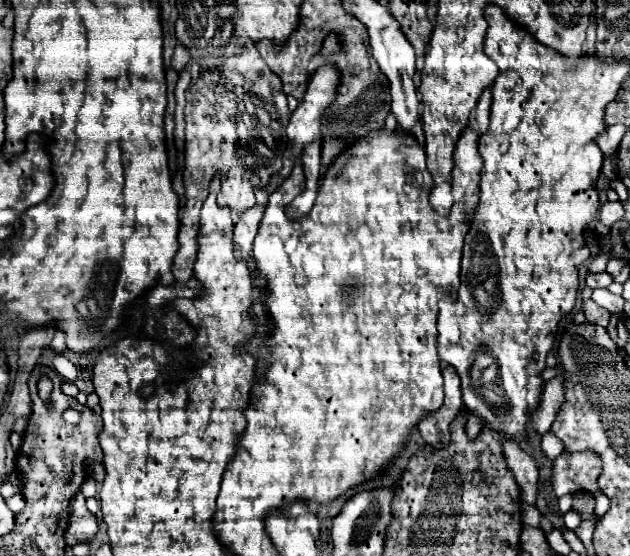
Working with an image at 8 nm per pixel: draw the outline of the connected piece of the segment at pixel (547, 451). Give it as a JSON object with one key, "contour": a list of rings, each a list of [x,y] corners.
{"contour":[[[546,433],[546,435],[542,437],[542,453],[544,453],[546,459],[554,461],[562,451],[564,451],[564,447],[562,447],[560,439],[554,437],[554,433]]]}

